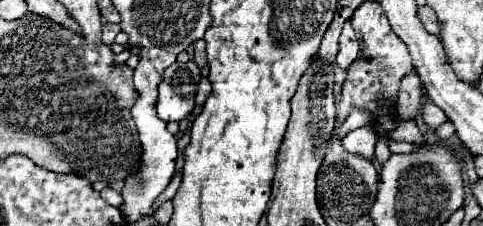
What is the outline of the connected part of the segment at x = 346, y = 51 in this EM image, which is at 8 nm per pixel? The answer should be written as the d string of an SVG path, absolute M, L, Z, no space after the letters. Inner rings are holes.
M348 20L342 28L342 34L340 34L340 50L338 50L338 56L336 56L336 64L342 70L346 70L348 64L352 64L352 60L356 60L358 50L360 50L360 42L358 42L356 32L352 30L350 20Z

